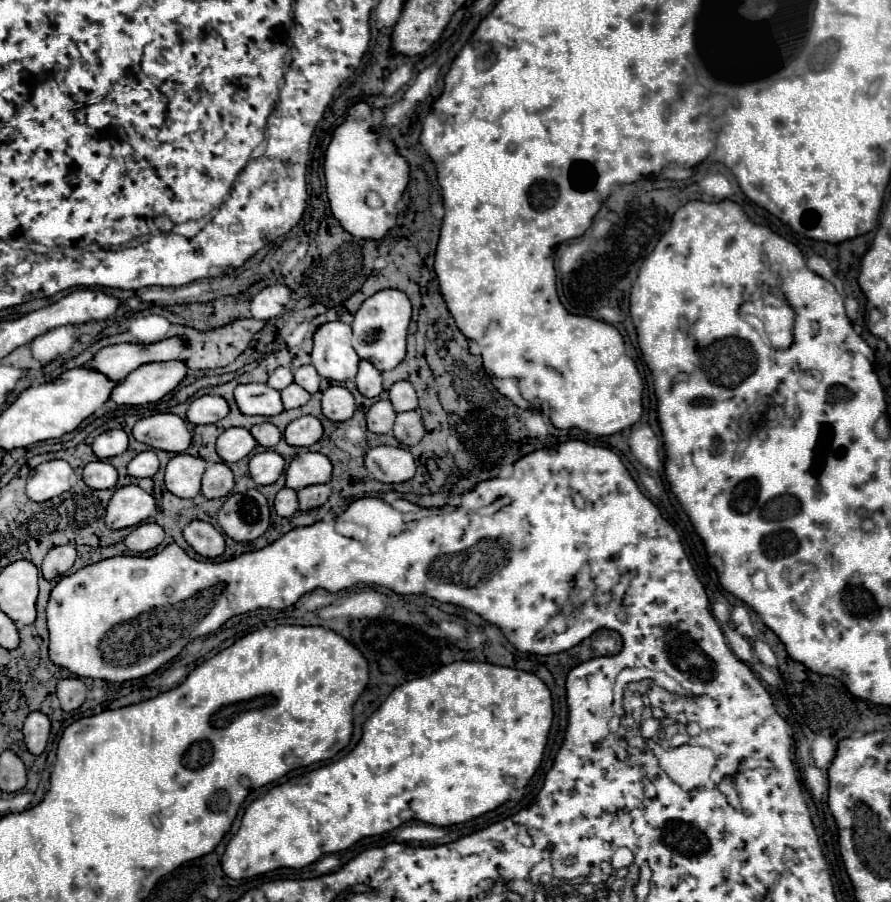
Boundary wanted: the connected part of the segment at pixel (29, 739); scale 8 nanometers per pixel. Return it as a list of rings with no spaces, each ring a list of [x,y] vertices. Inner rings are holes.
[[[30,713],[24,721],[24,743],[32,755],[40,755],[46,749],[50,735],[50,719],[42,713]]]

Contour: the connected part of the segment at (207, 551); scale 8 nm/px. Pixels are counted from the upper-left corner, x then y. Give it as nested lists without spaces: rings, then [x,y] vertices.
[[[192,521],[190,525],[186,525],[184,539],[198,555],[206,559],[218,559],[226,551],[226,541],[222,533],[204,521]]]

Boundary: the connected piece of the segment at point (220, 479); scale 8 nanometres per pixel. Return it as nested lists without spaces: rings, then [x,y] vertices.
[[[212,463],[206,467],[202,477],[202,495],[206,499],[222,499],[228,497],[234,489],[234,475],[226,467],[226,463]]]

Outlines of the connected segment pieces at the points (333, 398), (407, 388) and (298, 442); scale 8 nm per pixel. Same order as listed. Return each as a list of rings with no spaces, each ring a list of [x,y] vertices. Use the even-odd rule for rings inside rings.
[[[332,385],[324,391],[322,395],[322,413],[326,419],[340,423],[340,421],[348,421],[356,411],[356,403],[352,393],[346,387],[340,385]]]
[[[408,381],[394,383],[388,393],[390,393],[390,401],[392,401],[396,413],[418,409],[418,397],[414,393],[414,387]]]
[[[306,415],[306,417],[292,421],[286,427],[284,439],[288,445],[294,445],[294,447],[310,447],[322,437],[322,433],[324,433],[322,423],[316,417]]]

